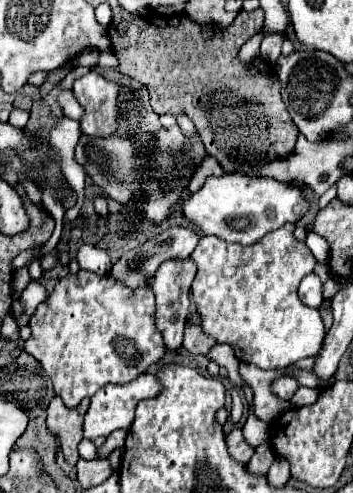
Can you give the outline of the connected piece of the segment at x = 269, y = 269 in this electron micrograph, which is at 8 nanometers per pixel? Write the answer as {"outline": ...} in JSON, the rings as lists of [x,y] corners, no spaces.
{"outline":[[[286,225],[250,247],[226,243],[214,235],[206,235],[190,255],[198,267],[192,283],[192,295],[198,313],[202,315],[202,331],[218,343],[228,343],[240,361],[252,363],[260,369],[286,369],[304,357],[316,357],[326,335],[319,309],[304,305],[296,293],[302,277],[314,271],[316,259],[292,231],[294,225]]]}

